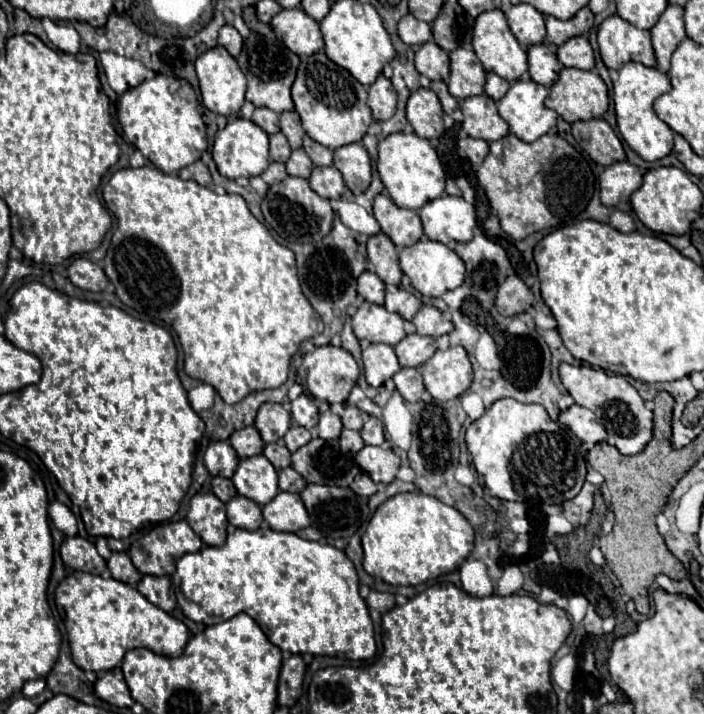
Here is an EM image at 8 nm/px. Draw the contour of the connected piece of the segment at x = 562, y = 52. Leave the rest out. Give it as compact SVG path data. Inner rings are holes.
M583 36L569 38L565 44L561 44L557 50L557 58L563 66L571 66L579 70L593 70L595 66L593 48Z

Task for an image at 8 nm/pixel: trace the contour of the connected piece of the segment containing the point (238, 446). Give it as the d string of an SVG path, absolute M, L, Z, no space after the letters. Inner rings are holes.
M247 426L243 430L233 432L229 442L231 442L231 446L235 448L235 452L237 452L237 456L241 460L249 458L249 456L255 456L255 454L261 454L263 446L265 446L265 442L261 440L261 436L259 436L255 426Z

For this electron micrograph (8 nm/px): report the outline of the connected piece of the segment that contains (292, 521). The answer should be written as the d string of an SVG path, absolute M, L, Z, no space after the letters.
M279 492L269 504L265 504L263 518L277 532L299 532L309 526L301 496L291 492Z

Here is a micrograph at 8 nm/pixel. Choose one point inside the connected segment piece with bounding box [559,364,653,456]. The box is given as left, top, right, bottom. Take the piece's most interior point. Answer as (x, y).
(611, 398)

